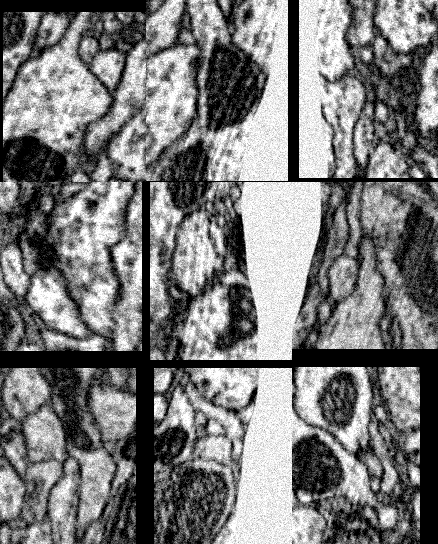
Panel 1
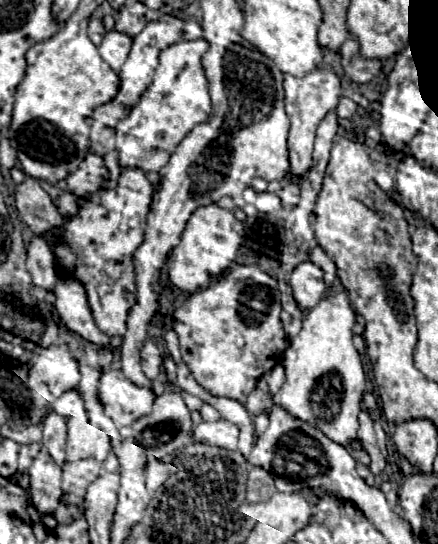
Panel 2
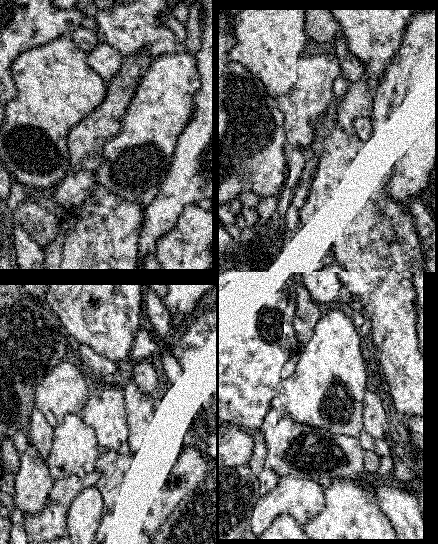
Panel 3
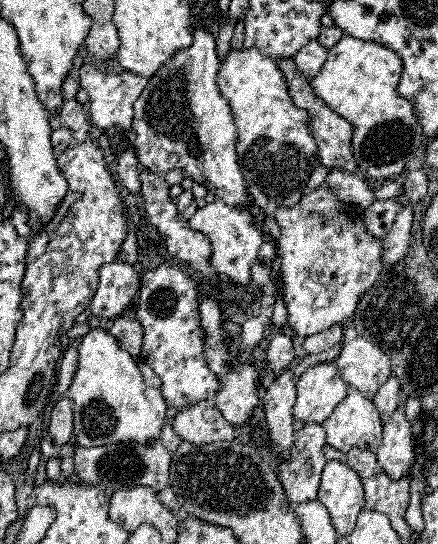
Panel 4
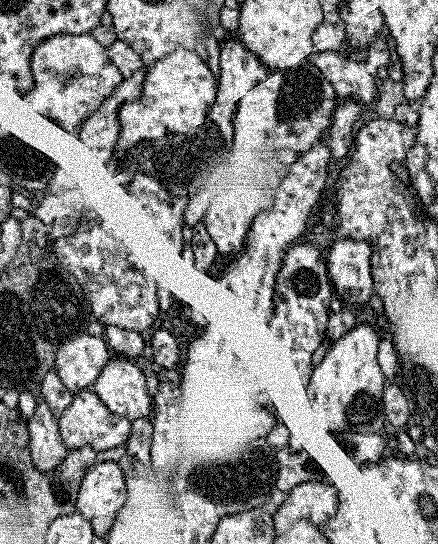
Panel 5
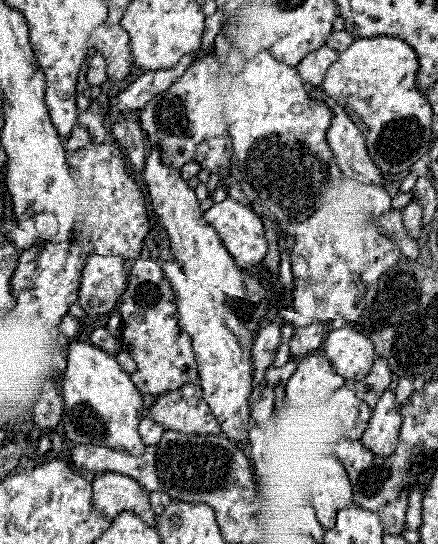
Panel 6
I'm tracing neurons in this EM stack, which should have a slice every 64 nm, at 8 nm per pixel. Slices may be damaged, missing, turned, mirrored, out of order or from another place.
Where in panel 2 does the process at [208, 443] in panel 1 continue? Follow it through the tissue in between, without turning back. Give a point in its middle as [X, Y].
[225, 435]

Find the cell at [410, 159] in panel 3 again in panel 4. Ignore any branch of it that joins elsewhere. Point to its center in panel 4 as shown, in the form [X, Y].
[21, 124]

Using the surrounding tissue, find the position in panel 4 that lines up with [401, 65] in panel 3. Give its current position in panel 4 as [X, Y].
[21, 79]

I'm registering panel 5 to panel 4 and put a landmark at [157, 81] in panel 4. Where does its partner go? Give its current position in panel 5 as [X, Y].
[307, 63]

